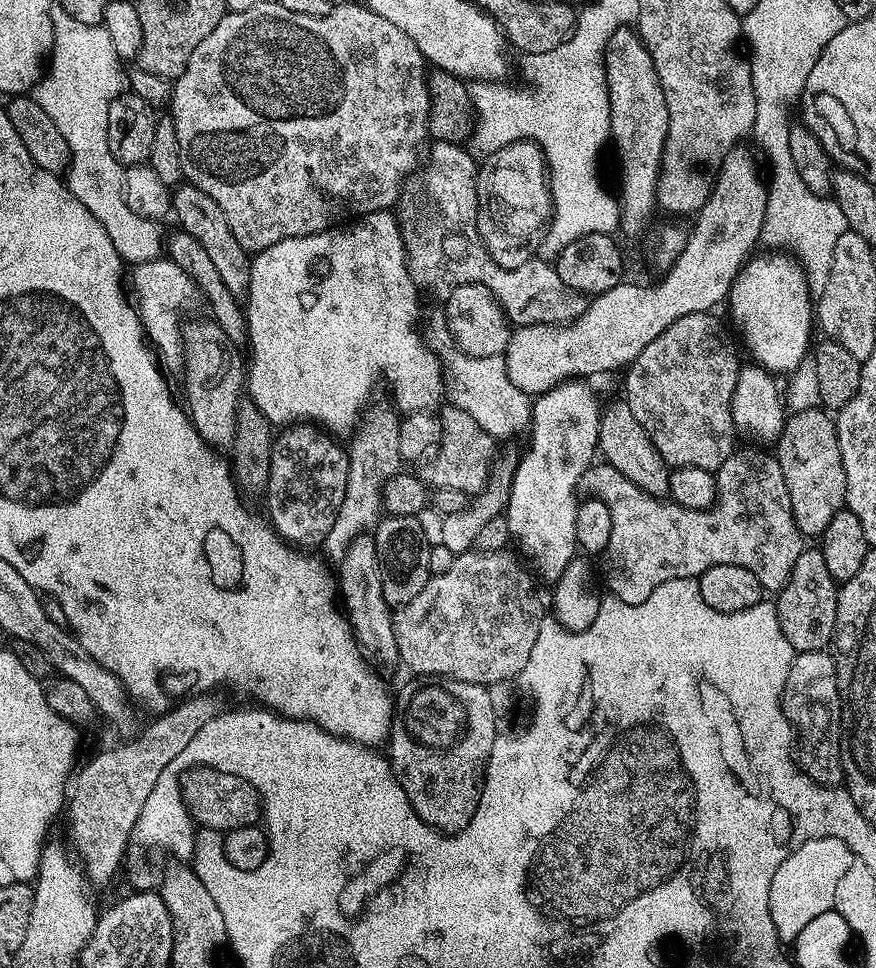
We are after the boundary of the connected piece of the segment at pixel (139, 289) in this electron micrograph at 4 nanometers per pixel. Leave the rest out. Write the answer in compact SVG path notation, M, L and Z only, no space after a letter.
M167 258L148 260L144 264L135 265L131 271L130 296L138 309L140 322L144 325L145 337L154 345L159 363L165 369L179 369L184 363L184 334L180 308L186 307L198 296L198 285L173 260Z

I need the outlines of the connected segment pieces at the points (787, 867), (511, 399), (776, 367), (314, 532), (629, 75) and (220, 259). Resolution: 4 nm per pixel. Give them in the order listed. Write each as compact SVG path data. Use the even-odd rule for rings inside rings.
M836 836L812 837L798 850L784 857L769 881L770 910L775 930L783 943L790 944L814 917L835 909L835 898L852 871L855 856Z
M436 310L427 316L428 313L423 317L420 337L424 339L428 350L440 360L440 367L444 370L447 403L470 414L470 418L474 418L474 422L478 422L478 426L482 426L486 434L500 442L507 436L514 435L523 424L525 427L531 421L534 400L531 395L518 390L510 382L503 356L478 358L466 354L458 346L443 311Z
M758 254L753 255L751 257L751 259L749 259L747 261L747 263L744 264L743 268L740 269L740 272L736 276L736 280L732 284L732 288L728 292L728 296L726 299L726 307L728 306L729 310L732 311L733 322L736 323L738 327L744 328L744 344L746 347L748 347L749 354L753 356L753 358L751 358L751 359L753 361L755 361L755 363L757 365L760 365L761 368L764 368L765 371L767 371L768 373L779 374L778 372L784 372L783 374L791 374L796 371L796 368L799 366L799 364L805 363L807 356L804 356L804 355L806 355L807 352L809 355L810 345L813 343L812 328L813 328L813 332L814 332L814 296L813 296L813 293L811 293L807 290L804 290L804 289L807 289L808 279L806 279L806 277L804 277L804 270L803 270L803 268L801 268L799 262L797 262L797 260L795 260L791 255L788 255L788 254L764 254L764 255L768 255L768 256L758 256ZM760 272L784 272L785 278L788 280L792 280L792 284L794 287L801 288L801 290L804 290L804 291L801 291L802 294L800 296L800 320L794 321L792 324L792 328L772 328L776 324L776 308L774 305L768 304L767 290L764 288L760 288Z
M312 422L289 424L272 442L270 476L266 489L267 519L277 534L293 546L319 545L328 535L342 498L346 498L348 454L335 435Z
M631 27L619 28L617 32L612 33L608 48L604 52L604 69L606 70L606 82L608 83L608 97L610 98L610 148L616 151L616 168L620 171L620 192L618 188L618 199L620 202L620 222L619 231L625 232L628 236L636 236L648 224L648 219L652 216L652 211L657 211L656 187L660 177L660 165L664 163L664 143L668 137L668 111L666 110L666 94L658 82L658 70L654 70L654 62L642 42L639 31Z
M184 182L172 192L172 212L180 219L179 227L183 232L193 235L197 242L202 242L206 255L213 260L218 274L222 274L226 290L230 290L230 294L237 298L247 297L252 256L241 246L238 238L234 238L234 230L230 230L230 222L226 222L222 206L218 206L210 194L198 190L198 186Z

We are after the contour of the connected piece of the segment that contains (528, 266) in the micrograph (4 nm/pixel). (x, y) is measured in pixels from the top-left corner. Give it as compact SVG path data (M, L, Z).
M441 140L435 141L431 146L433 148L427 149L426 159L419 171L405 179L400 189L400 199L394 208L394 215L404 239L408 273L416 289L425 297L433 296L437 302L443 302L459 284L481 284L486 286L486 290L490 290L505 316L516 326L563 325L578 319L586 311L589 301L583 292L575 292L570 286L566 286L566 282L558 278L555 267L549 261L533 258L517 268L503 268L494 262L494 258L490 258L476 225L476 212L480 207L476 196L478 164L477 161L472 161L473 153L467 147Z

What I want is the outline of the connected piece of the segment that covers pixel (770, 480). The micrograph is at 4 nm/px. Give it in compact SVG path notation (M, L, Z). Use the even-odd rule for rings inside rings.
M740 446L728 455L720 468L715 469L714 475L716 487L712 507L684 508L644 492L607 462L593 463L581 474L579 491L584 491L585 497L603 502L612 515L610 542L602 556L608 559L604 564L604 584L615 599L635 604L645 600L655 588L662 586L662 582L698 578L719 564L746 566L768 594L779 594L786 586L794 562L798 562L798 554L805 550L806 538L794 522L786 478L782 478L782 466L775 455L760 446Z

